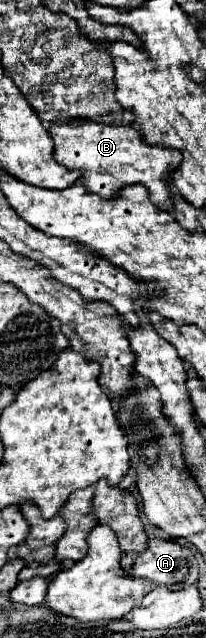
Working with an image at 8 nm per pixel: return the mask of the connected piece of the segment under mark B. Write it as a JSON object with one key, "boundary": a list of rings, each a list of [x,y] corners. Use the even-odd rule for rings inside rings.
{"boundary":[[[74,122],[74,124],[50,124],[48,126],[52,140],[56,144],[54,158],[72,170],[82,170],[82,184],[102,196],[102,198],[116,198],[122,188],[130,184],[142,184],[148,188],[152,202],[166,210],[174,210],[174,202],[170,198],[172,188],[166,186],[170,182],[172,170],[182,162],[180,150],[174,148],[160,148],[148,146],[142,142],[142,134],[132,126],[106,126],[98,122]]]}

